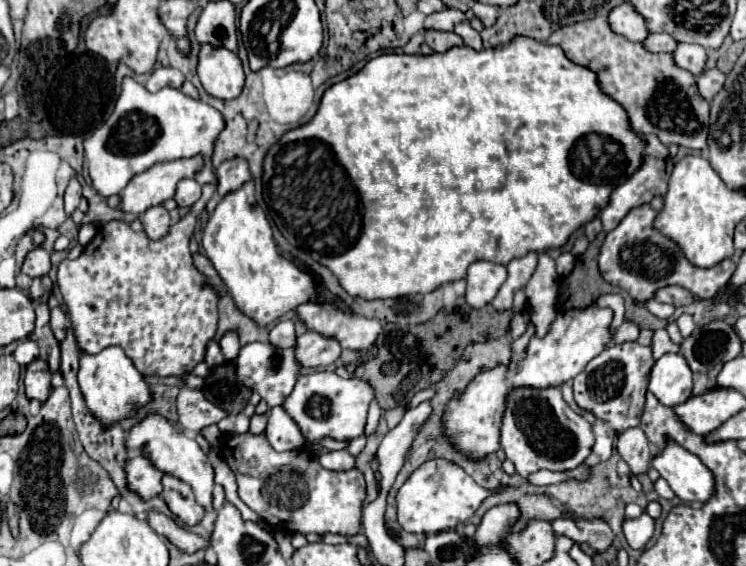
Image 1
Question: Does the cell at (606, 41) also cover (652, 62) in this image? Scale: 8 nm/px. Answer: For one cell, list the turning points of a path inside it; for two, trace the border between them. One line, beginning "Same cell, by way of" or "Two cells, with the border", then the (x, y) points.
Same cell, by way of (629, 55)

